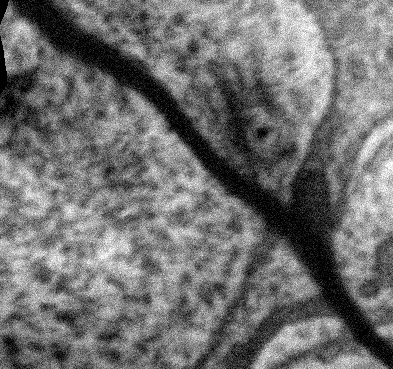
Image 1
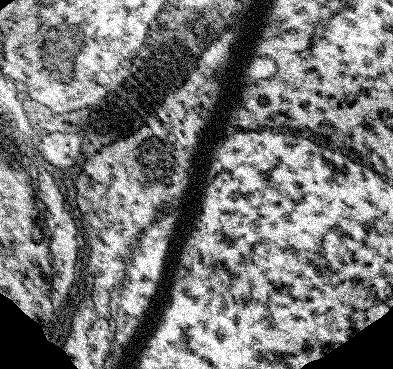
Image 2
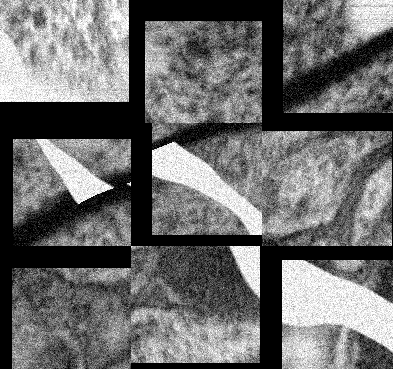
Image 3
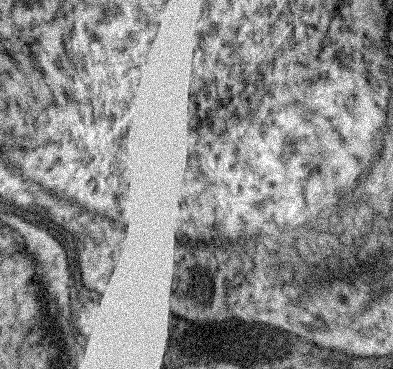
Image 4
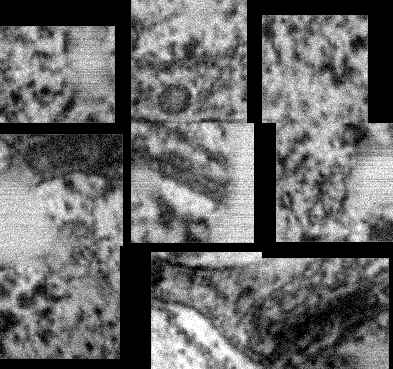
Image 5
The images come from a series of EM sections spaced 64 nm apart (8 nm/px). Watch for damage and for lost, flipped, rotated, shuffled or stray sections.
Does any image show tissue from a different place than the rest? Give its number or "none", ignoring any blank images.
none

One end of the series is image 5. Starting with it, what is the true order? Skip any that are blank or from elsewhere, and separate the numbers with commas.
5, 4, 1, 3, 2

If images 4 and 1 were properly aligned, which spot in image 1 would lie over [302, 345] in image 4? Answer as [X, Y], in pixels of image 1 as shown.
[311, 165]

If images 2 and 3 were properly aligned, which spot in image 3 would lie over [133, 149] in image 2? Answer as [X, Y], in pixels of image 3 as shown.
[271, 220]

